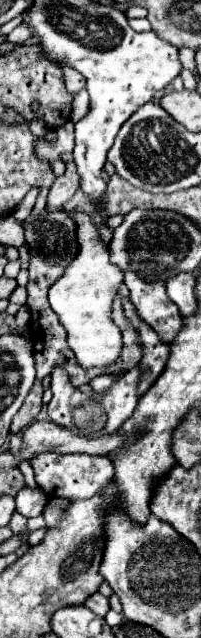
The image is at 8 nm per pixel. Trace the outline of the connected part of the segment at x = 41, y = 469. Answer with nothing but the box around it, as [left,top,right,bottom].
[31,453,113,499]

